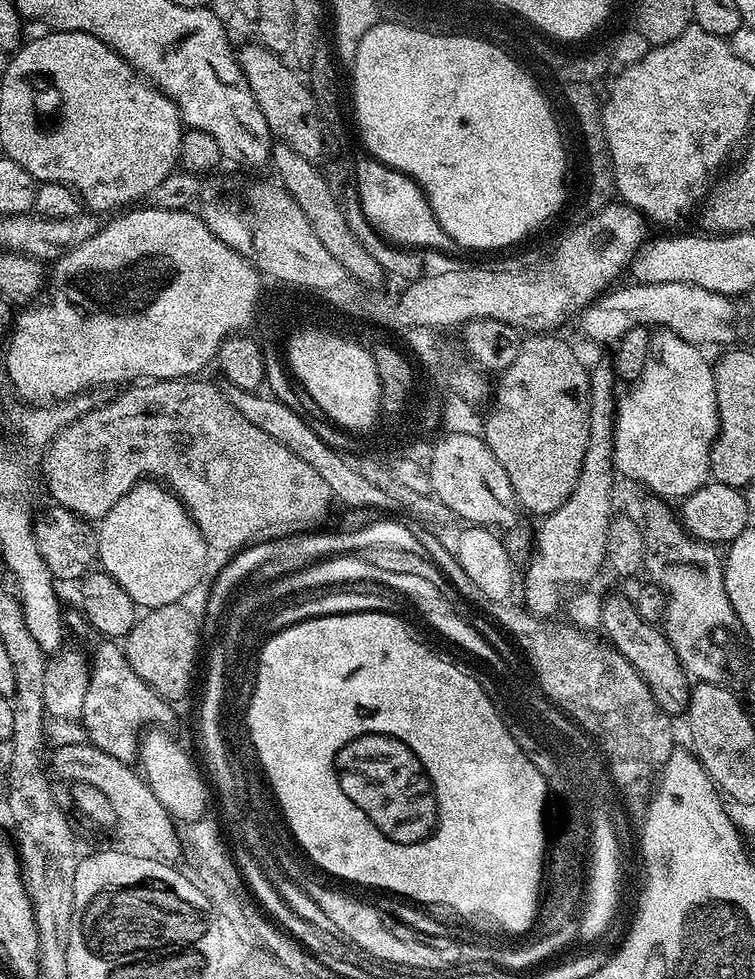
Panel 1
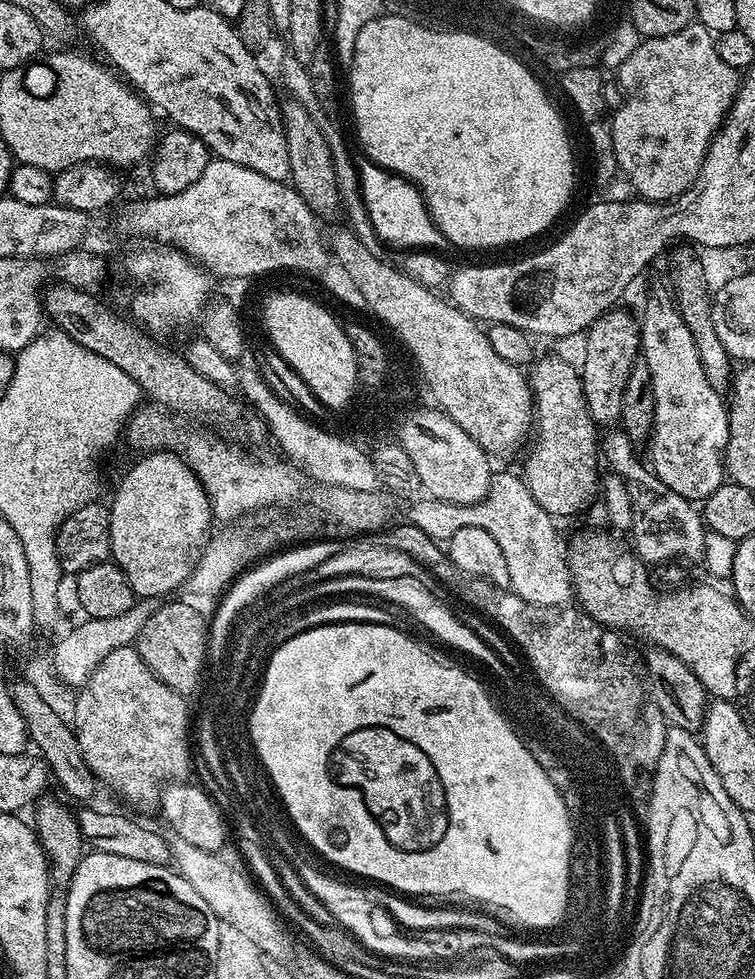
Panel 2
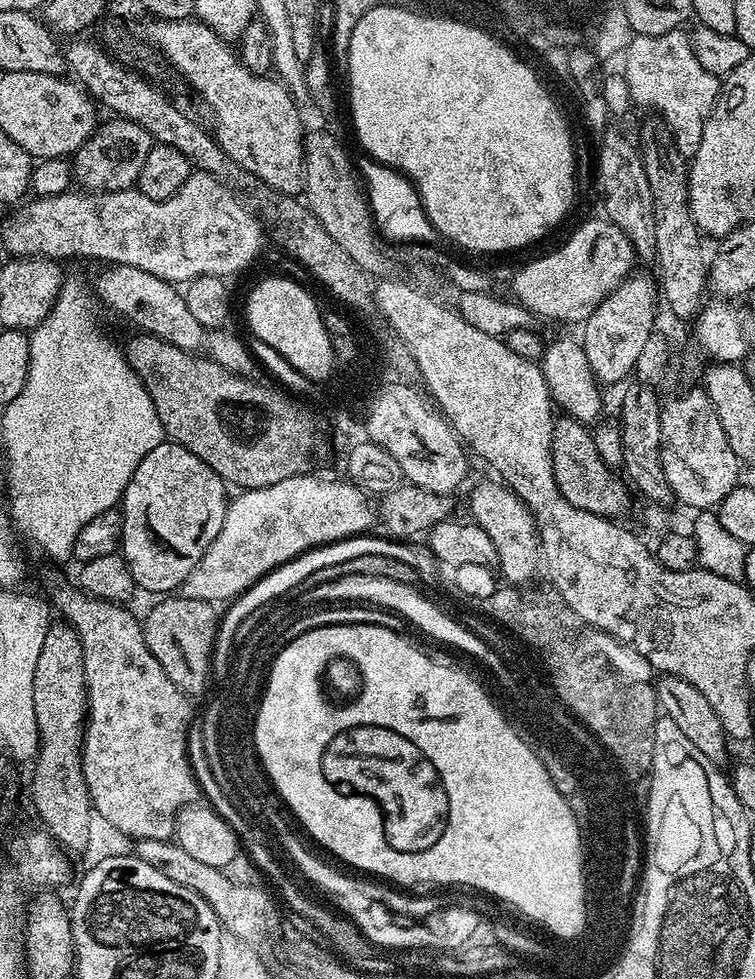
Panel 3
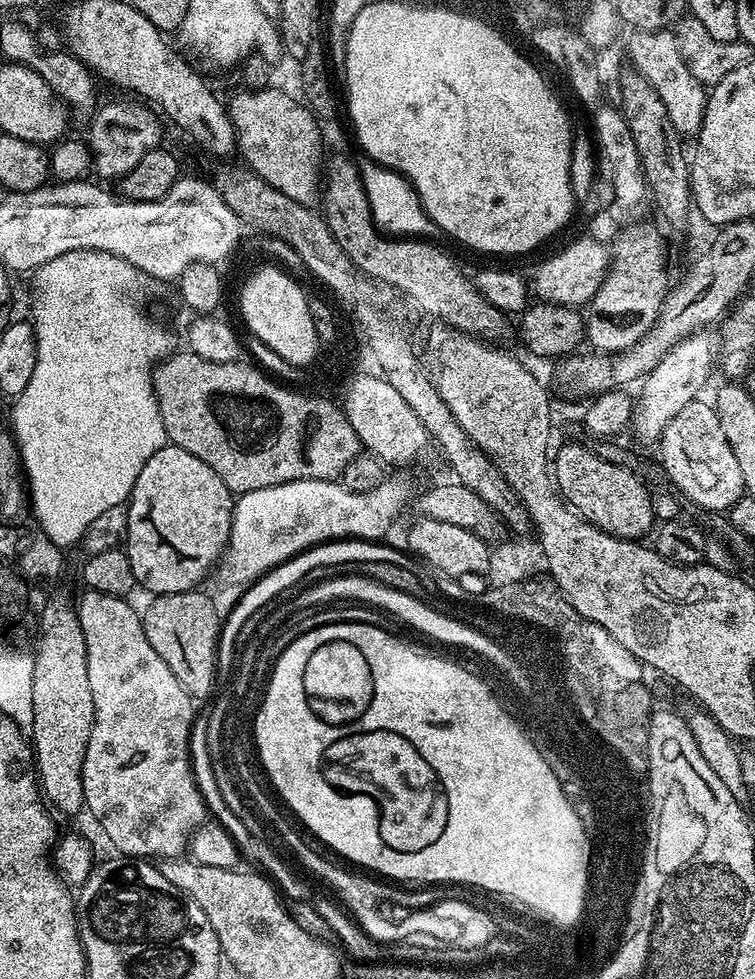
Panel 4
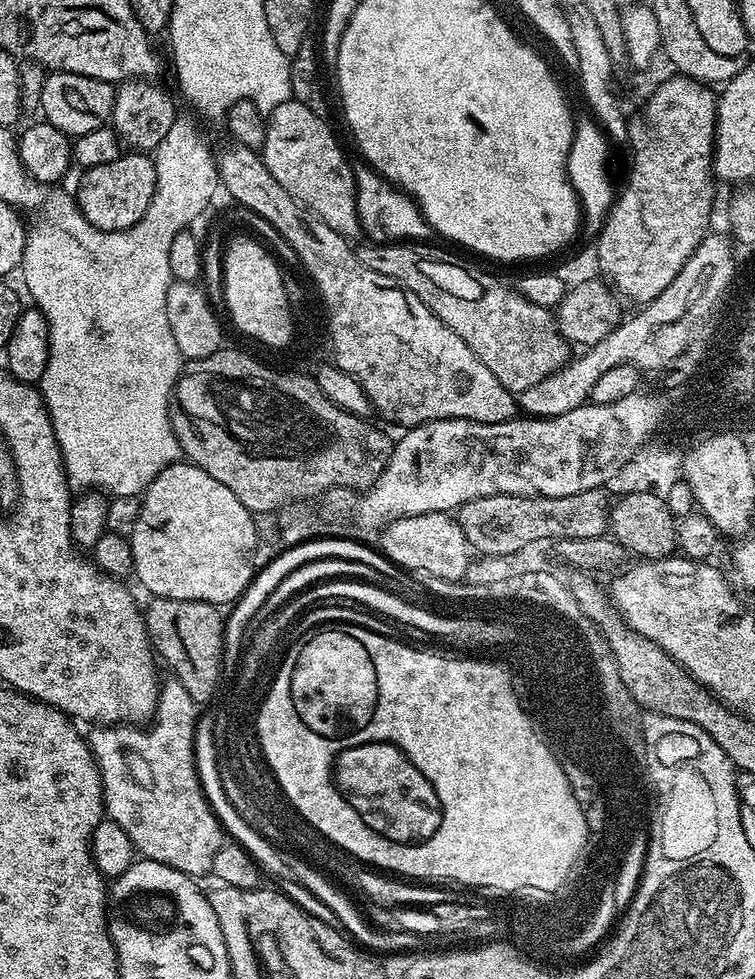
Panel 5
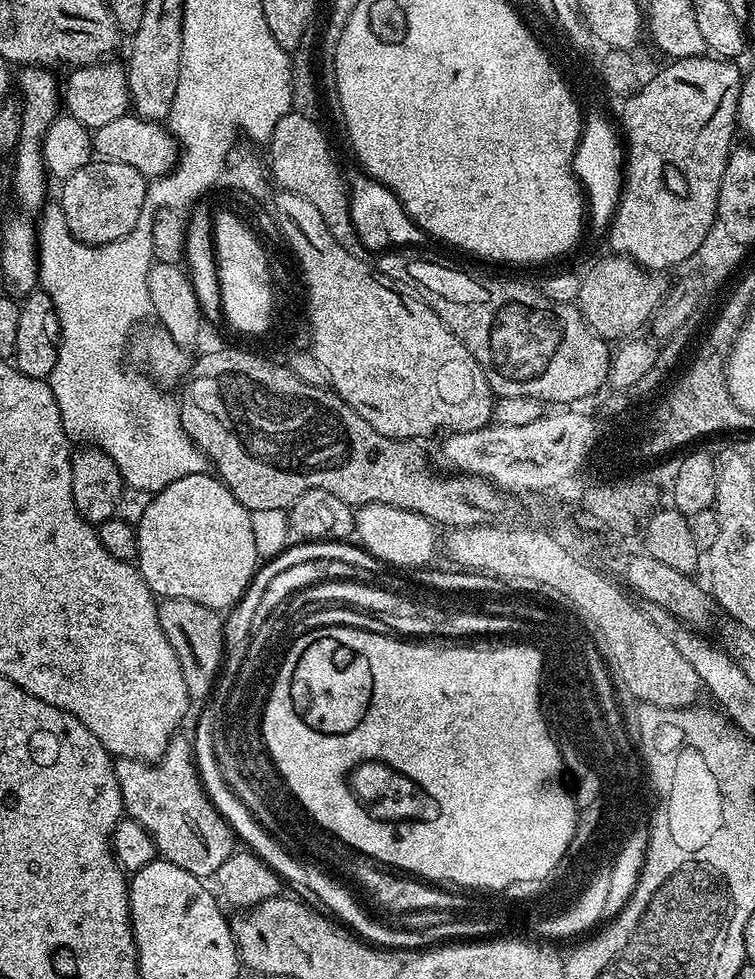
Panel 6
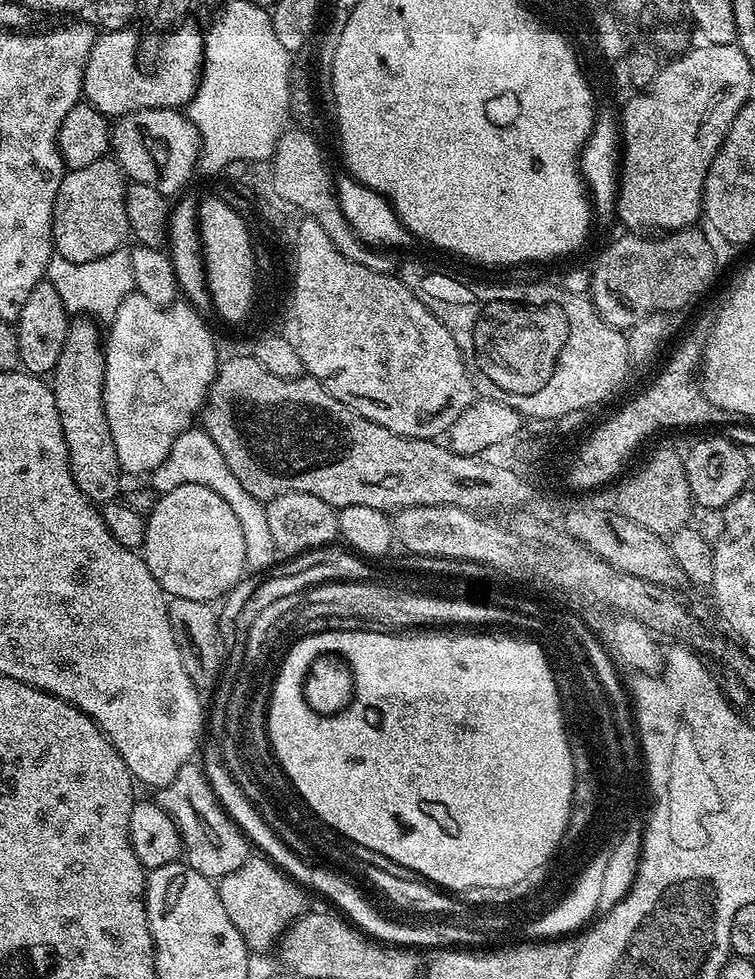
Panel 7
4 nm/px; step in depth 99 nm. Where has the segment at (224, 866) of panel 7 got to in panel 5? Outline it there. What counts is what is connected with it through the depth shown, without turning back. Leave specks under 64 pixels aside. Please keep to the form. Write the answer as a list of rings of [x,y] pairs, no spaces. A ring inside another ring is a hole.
[[[175,678],[163,681],[156,711],[147,726],[117,724],[96,726],[86,739],[92,757],[100,771],[100,785],[104,791],[104,811],[126,830],[133,849],[143,859],[157,860],[193,878],[208,876],[212,870],[214,854],[226,843],[226,833],[200,785],[196,769],[196,722],[198,705],[186,694],[186,686]]]

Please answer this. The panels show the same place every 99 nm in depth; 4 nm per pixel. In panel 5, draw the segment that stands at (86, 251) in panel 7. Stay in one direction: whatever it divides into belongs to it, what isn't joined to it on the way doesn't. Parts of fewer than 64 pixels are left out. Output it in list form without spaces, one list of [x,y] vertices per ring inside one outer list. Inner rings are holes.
[[[139,150],[122,154],[114,162],[94,166],[83,173],[80,185],[74,188],[74,199],[80,212],[98,230],[121,232],[134,227],[150,206],[156,189],[156,161]]]

